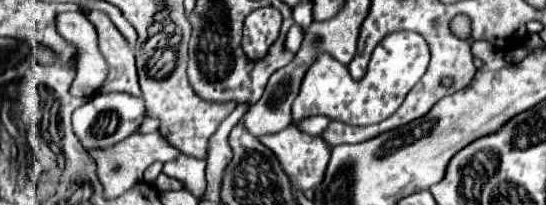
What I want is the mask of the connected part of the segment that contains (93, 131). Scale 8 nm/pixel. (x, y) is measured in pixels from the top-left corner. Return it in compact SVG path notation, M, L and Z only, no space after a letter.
M97 94L99 98L91 98L89 102L85 102L83 106L79 106L73 112L73 130L81 142L81 146L85 146L85 150L93 150L93 148L109 148L121 140L125 140L127 136L135 134L137 128L141 126L143 118L145 118L145 104L141 98L133 98L129 94Z

